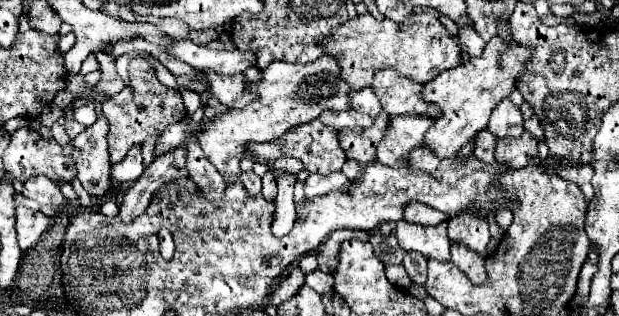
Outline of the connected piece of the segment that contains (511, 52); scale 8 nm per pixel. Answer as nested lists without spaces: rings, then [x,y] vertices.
[[[494,36],[490,38],[490,42],[486,44],[482,56],[474,56],[466,62],[462,62],[460,66],[456,66],[454,70],[446,70],[442,72],[438,78],[430,80],[424,84],[424,90],[422,90],[422,98],[426,102],[436,102],[440,108],[442,108],[442,118],[438,118],[432,128],[426,132],[426,146],[432,148],[438,158],[452,158],[454,154],[458,154],[458,150],[468,144],[480,130],[486,128],[488,124],[488,118],[490,118],[490,112],[492,108],[502,100],[502,98],[508,98],[514,90],[516,90],[516,80],[518,76],[522,76],[522,70],[526,68],[526,60],[530,58],[534,50],[530,50],[528,46],[518,46],[518,44],[502,44],[500,36]]]

